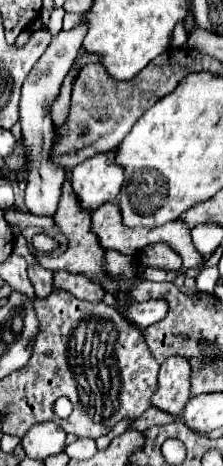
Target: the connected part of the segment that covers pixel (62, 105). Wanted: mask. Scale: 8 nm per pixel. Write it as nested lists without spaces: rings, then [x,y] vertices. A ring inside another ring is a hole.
[[[71,68],[71,72],[65,76],[63,84],[61,84],[61,90],[59,90],[59,96],[53,100],[51,104],[51,120],[53,124],[63,124],[67,114],[69,114],[69,98],[71,98],[71,86],[73,86],[73,80],[77,78],[79,74],[79,68]]]

